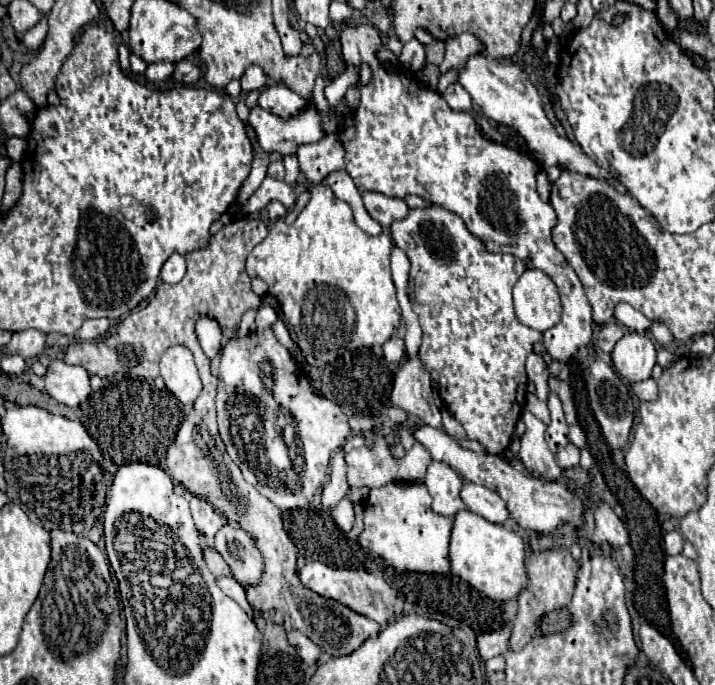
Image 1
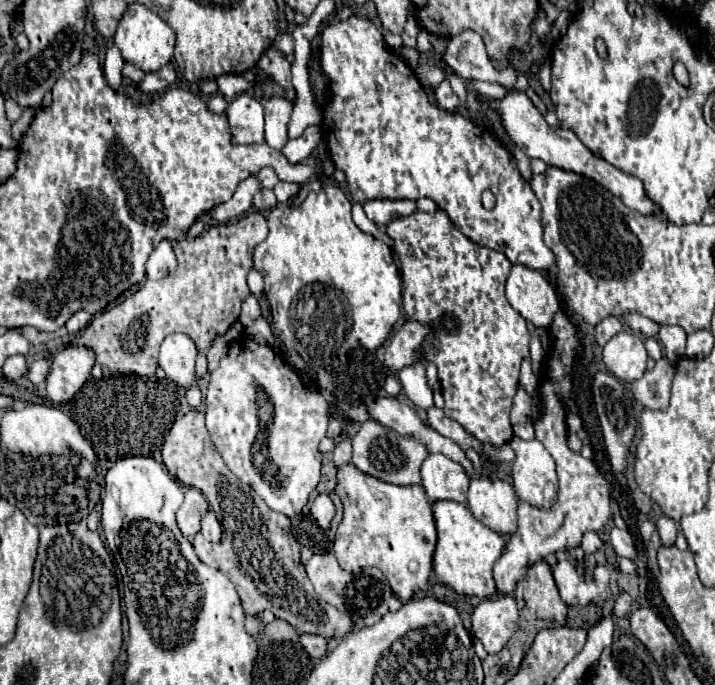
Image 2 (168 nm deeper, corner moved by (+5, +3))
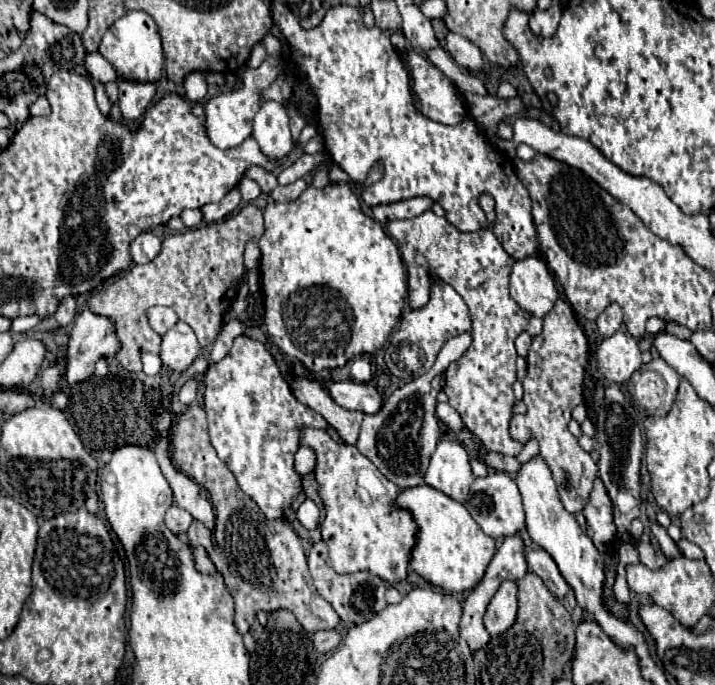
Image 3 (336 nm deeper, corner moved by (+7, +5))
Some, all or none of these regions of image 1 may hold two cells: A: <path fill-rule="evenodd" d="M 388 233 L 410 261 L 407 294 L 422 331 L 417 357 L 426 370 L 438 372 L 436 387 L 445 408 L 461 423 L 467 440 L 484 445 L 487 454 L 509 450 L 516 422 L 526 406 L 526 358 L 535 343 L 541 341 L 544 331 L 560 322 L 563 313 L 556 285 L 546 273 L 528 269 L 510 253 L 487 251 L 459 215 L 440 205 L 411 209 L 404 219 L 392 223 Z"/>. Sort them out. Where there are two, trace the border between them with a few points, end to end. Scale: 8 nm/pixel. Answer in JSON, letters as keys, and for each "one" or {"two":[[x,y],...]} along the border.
{"A":{"two":[[527,268],[515,281],[511,290],[512,306],[515,316],[523,324],[542,333]]}}

